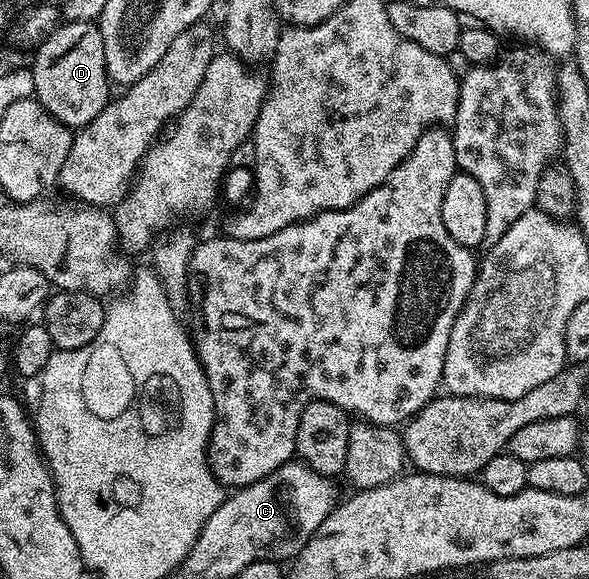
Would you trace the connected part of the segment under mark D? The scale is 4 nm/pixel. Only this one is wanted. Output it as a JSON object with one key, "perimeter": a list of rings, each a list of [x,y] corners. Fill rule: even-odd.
{"perimeter":[[[61,22],[46,41],[35,48],[30,64],[34,77],[35,98],[57,121],[69,129],[90,125],[110,101],[110,80],[106,69],[106,49],[102,49],[102,33],[96,23]]]}

